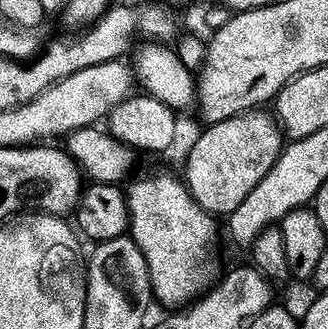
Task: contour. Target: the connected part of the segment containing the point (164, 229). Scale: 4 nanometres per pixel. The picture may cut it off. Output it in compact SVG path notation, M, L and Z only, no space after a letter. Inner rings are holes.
M145 175L142 179L134 178L127 187L127 198L129 201L129 229L128 234L137 242L139 249L143 253L143 257L147 261L147 269L149 270L149 276L151 277L151 285L153 286L154 300L163 306L169 307L165 309L180 309L198 299L201 298L211 287L214 286L215 280L218 278L219 270L217 271L217 259L213 256L213 242L217 239L217 223L218 220L209 212L201 208L191 197L188 187L180 178L177 179L173 175Z

